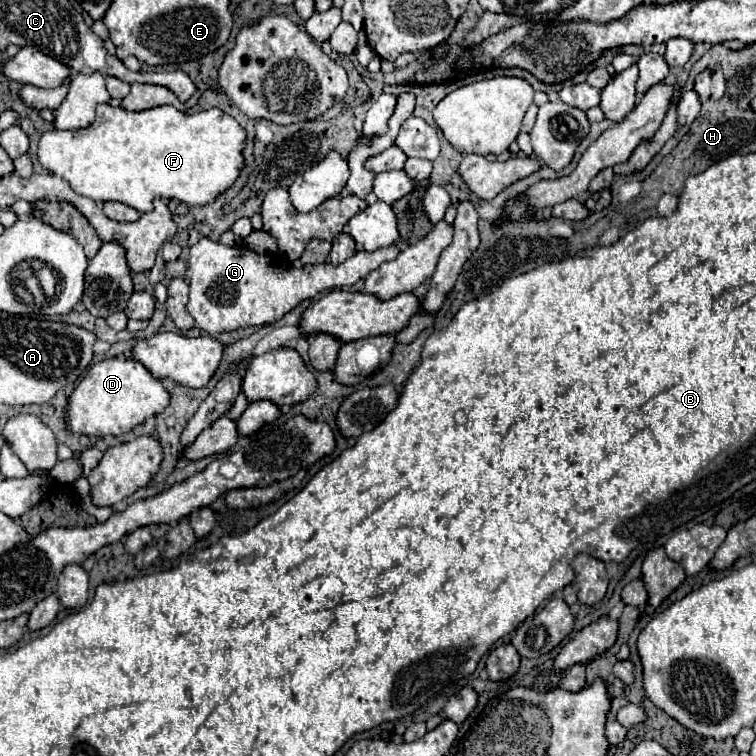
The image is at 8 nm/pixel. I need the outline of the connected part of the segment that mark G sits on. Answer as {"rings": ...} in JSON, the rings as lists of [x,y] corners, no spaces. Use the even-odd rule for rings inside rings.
{"rings":[[[200,238],[194,246],[190,246],[186,272],[190,280],[190,300],[186,308],[196,320],[196,326],[210,336],[246,326],[266,326],[280,320],[302,300],[314,298],[324,290],[350,288],[356,280],[366,278],[382,262],[394,260],[398,252],[400,250],[396,246],[386,246],[374,252],[356,252],[338,266],[324,262],[294,268],[288,260],[282,260],[276,254],[256,254],[242,246],[224,246],[210,238]]]}

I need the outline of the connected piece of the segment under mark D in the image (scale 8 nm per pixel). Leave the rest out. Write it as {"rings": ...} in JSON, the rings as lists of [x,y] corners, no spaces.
{"rings":[[[106,358],[96,362],[68,400],[68,424],[76,434],[88,436],[122,436],[142,424],[146,418],[158,416],[170,404],[170,394],[144,364],[124,358]]]}

